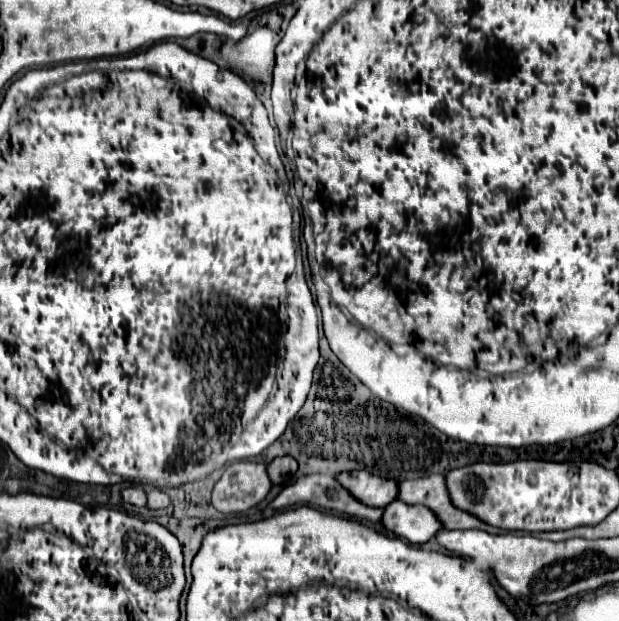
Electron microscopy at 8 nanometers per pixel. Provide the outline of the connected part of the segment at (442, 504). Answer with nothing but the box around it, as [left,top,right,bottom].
[398,475,496,533]

